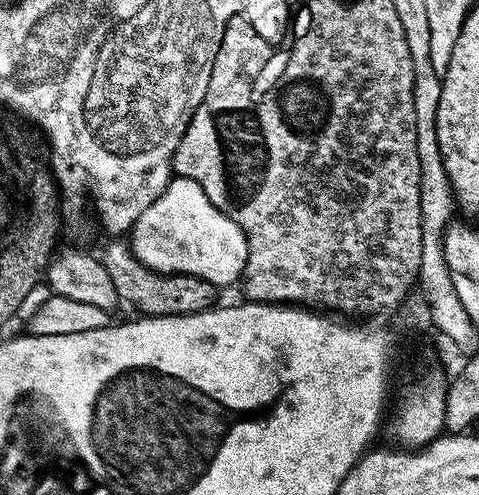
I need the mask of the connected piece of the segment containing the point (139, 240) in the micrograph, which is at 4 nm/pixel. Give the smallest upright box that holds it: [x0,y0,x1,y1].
[131,178,249,290]

